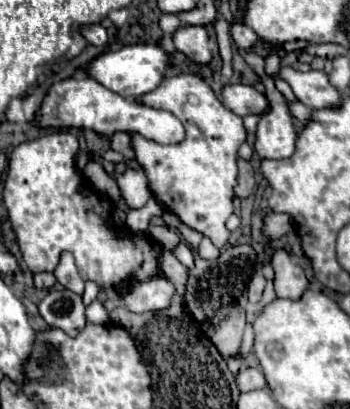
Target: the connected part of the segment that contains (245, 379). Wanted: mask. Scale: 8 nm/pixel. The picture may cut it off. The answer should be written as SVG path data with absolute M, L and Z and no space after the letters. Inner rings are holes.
M240 369L240 373L236 375L236 383L242 393L256 391L256 389L268 389L268 383L260 369Z

